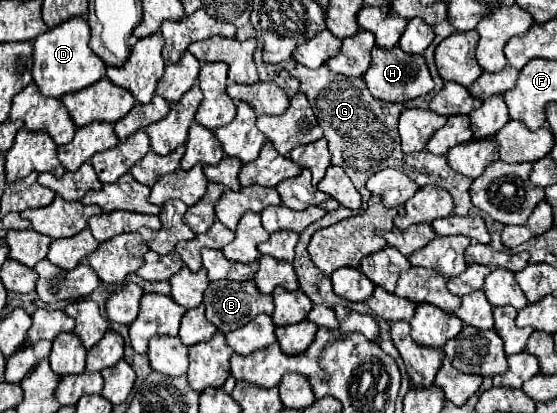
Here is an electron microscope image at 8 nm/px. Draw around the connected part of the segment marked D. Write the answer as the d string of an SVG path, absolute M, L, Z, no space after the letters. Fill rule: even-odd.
M72 17L54 29L38 35L34 39L34 83L40 87L44 97L62 97L72 91L80 91L84 87L94 85L102 77L106 77L106 63L90 49L88 45L90 29L86 17Z

